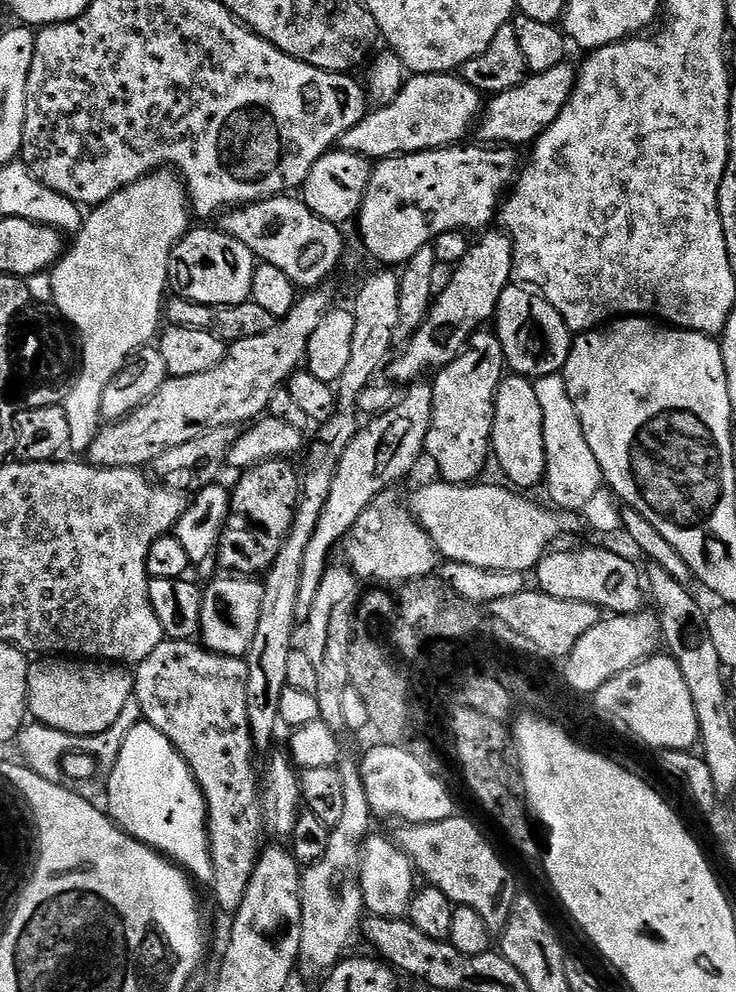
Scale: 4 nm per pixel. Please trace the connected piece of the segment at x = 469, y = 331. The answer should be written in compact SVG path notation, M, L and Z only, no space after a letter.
M492 226L481 231L480 236L469 243L466 258L454 265L454 278L450 278L450 286L442 290L432 301L428 317L414 335L407 337L404 353L393 355L387 369L389 376L397 385L411 385L425 379L427 372L435 373L445 368L454 358L458 358L468 348L470 338L481 331L484 324L496 315L498 298L502 298L502 290L513 283L512 267L514 266L514 246L508 233L499 227Z

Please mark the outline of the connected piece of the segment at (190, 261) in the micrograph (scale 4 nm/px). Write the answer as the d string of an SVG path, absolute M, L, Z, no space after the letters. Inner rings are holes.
M193 227L174 246L168 267L168 287L179 299L195 304L240 304L252 295L258 261L245 244L238 242L238 238L230 238L225 232L212 228Z

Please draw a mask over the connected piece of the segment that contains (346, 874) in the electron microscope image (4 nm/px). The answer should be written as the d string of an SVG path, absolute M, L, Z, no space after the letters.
M341 759L339 765L342 774L343 813L338 826L331 828L330 843L326 846L326 854L318 862L307 865L300 874L300 901L302 902L302 946L300 947L299 971L327 973L349 951L348 943L352 935L357 935L362 917L366 909L362 890L360 889L360 859L364 843L373 831L374 817L370 810L370 801L366 799L366 786L362 786L360 765L355 759Z

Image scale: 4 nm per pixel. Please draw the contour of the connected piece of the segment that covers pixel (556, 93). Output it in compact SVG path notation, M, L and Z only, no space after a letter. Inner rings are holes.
M565 62L554 66L554 70L537 72L529 75L517 88L491 97L483 105L482 115L478 121L478 132L488 146L525 146L531 145L562 114L562 106L570 98L576 85L577 69ZM489 103L489 104L488 104Z

